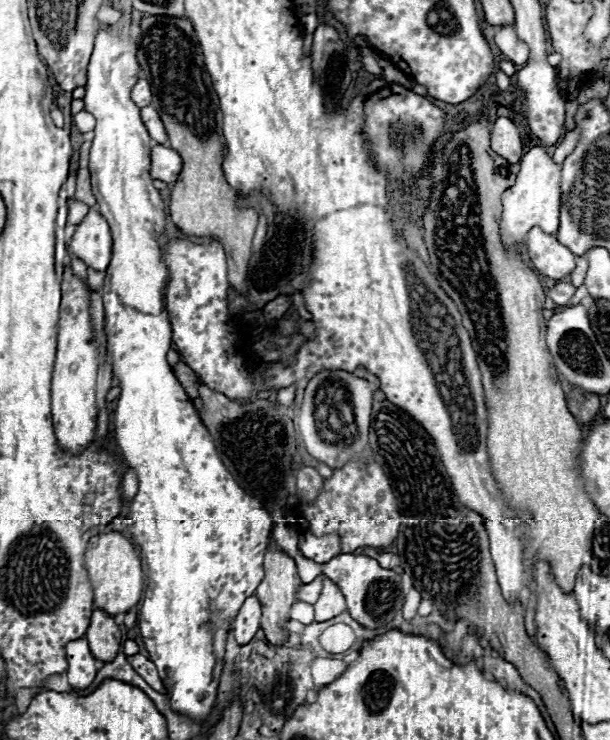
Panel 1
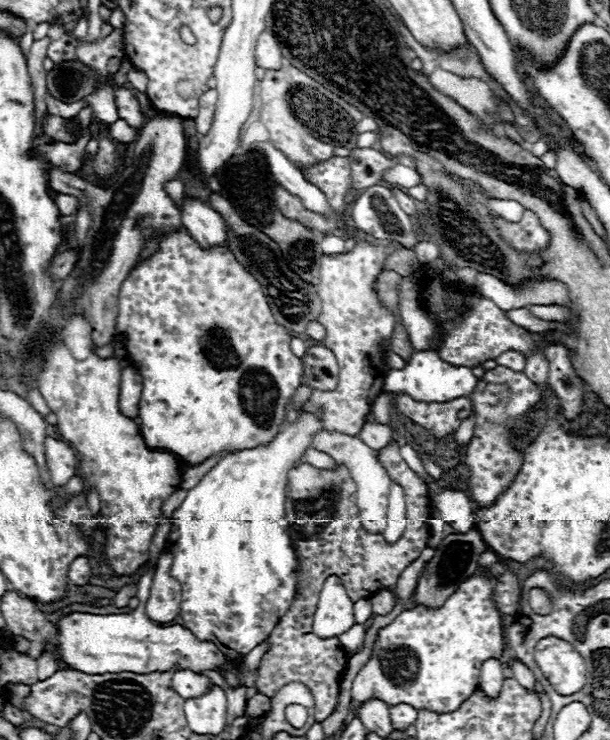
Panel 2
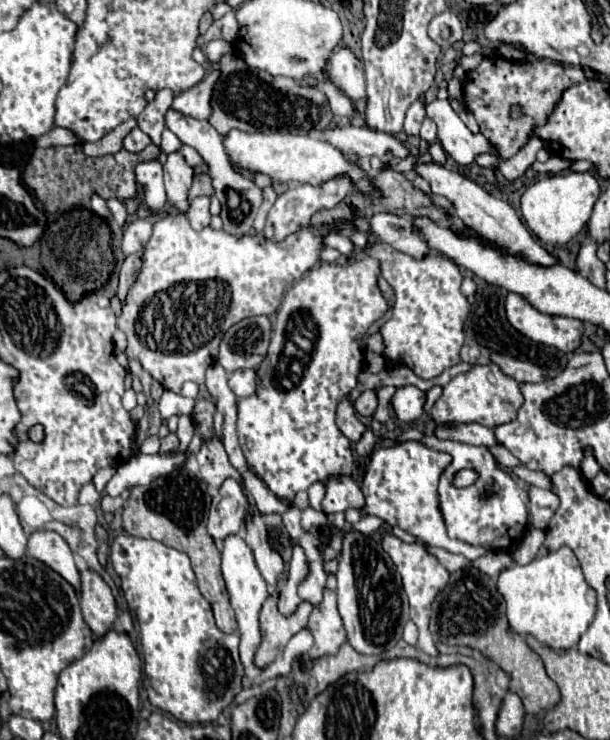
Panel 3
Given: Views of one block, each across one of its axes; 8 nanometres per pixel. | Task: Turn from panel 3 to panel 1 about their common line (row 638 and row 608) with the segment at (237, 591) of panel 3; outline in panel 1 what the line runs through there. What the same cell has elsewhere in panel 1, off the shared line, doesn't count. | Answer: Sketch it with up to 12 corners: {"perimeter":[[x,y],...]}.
{"perimeter":[[248,596],[232,632],[244,646],[260,630],[260,602]]}

